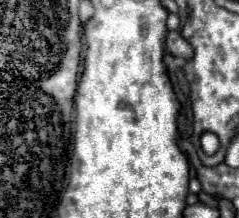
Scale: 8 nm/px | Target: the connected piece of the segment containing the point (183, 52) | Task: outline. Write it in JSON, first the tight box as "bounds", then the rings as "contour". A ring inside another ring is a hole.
{"bounds":[166,30,192,60],"contour":[[[174,30],[166,34],[166,52],[170,52],[172,56],[180,56],[184,60],[192,58],[192,46]]]}

